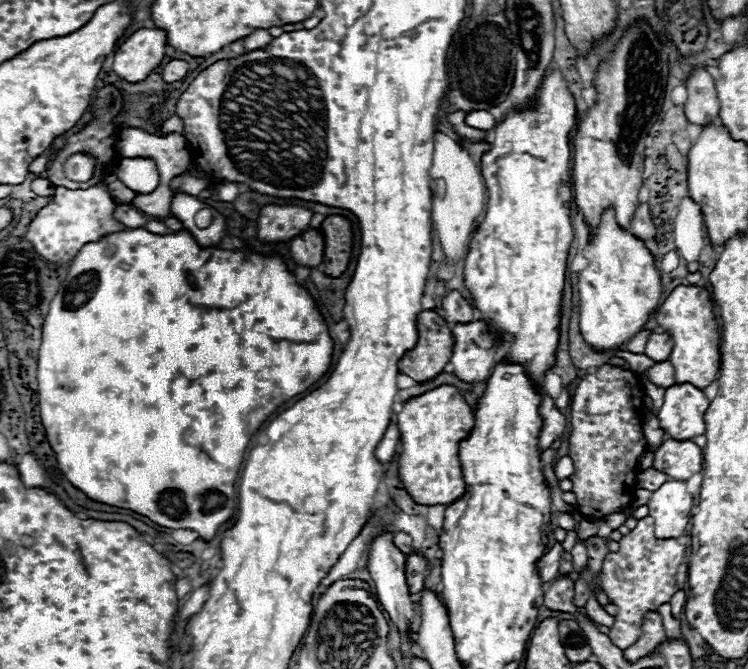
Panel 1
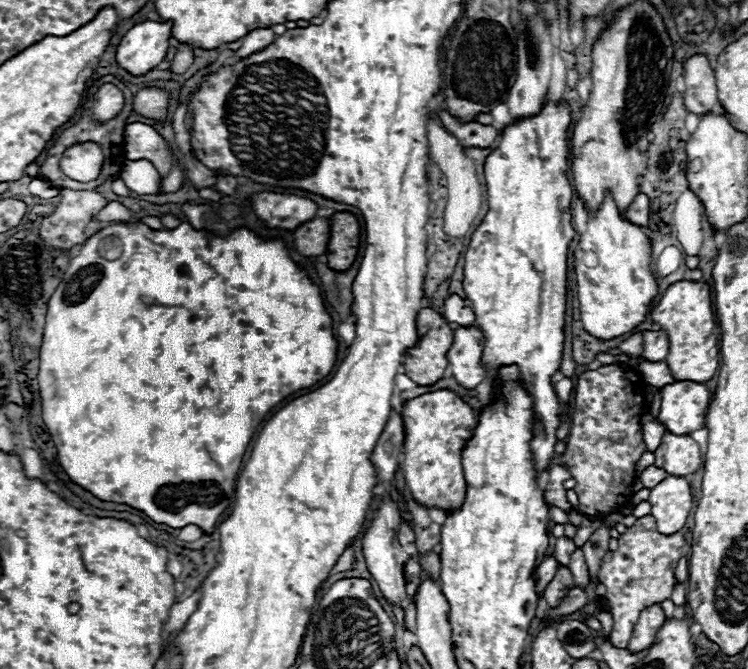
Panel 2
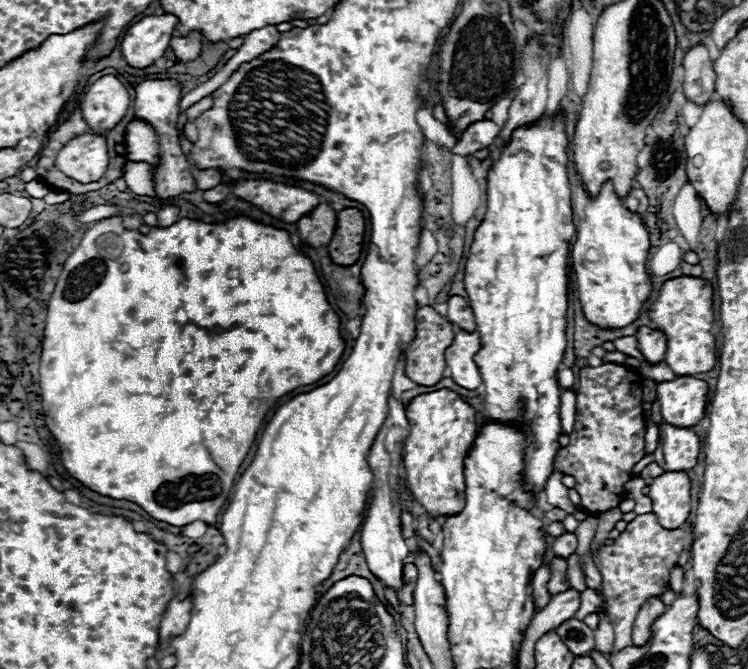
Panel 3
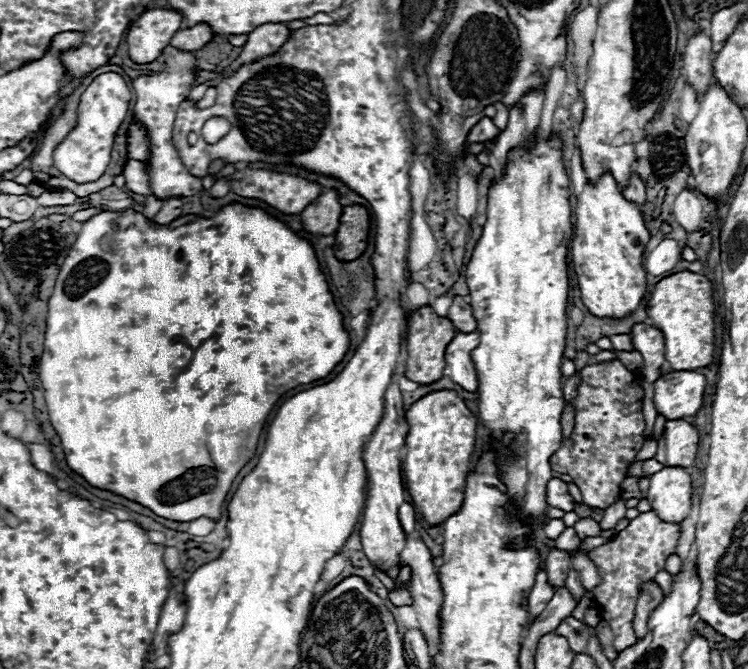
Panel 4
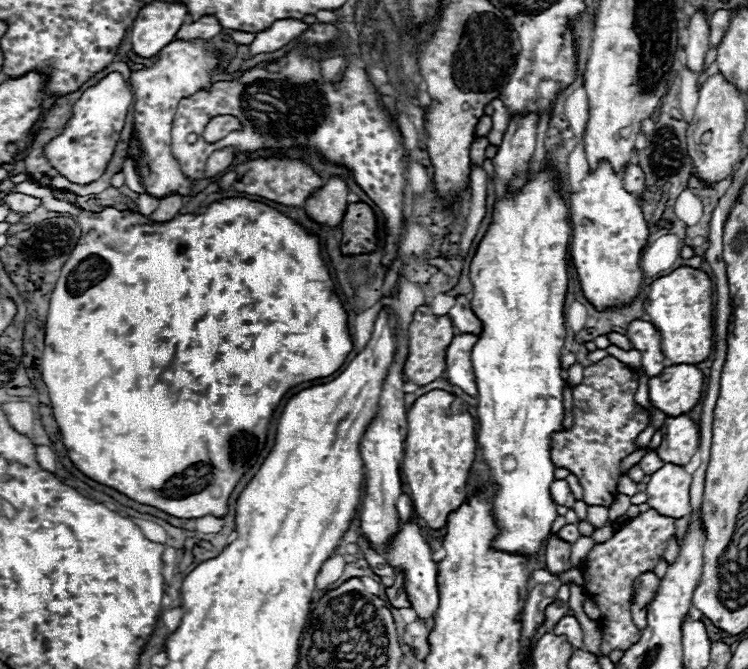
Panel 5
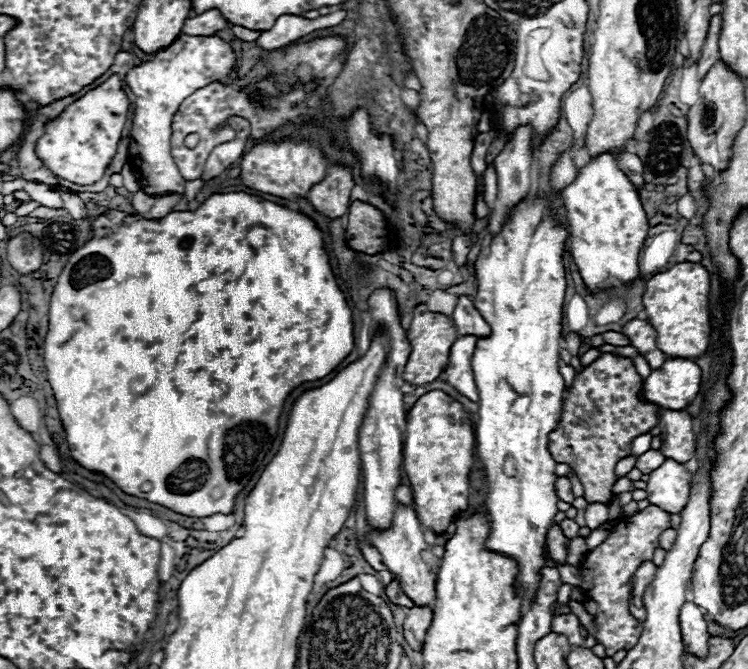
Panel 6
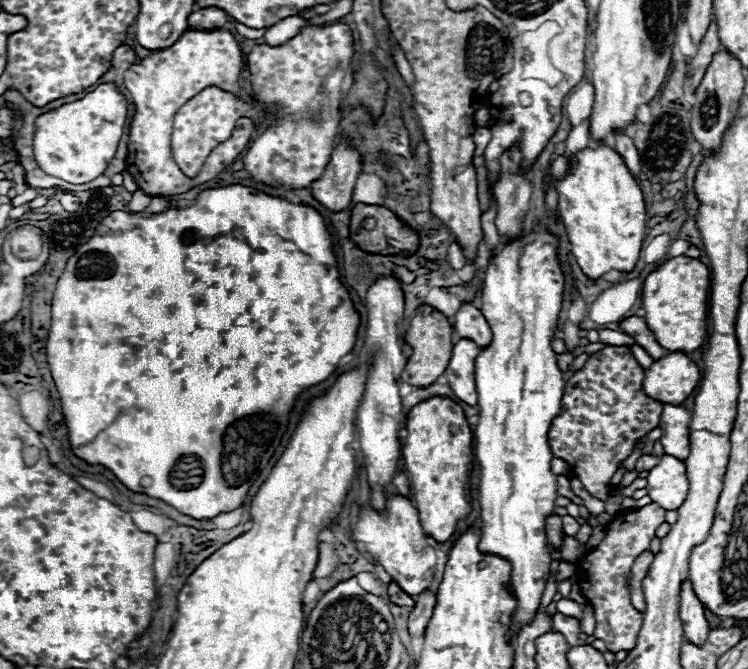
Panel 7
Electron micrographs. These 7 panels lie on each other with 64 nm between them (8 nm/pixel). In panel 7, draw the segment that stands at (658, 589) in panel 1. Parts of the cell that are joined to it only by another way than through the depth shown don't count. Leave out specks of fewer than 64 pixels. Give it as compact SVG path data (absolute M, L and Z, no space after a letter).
M652 502L640 510L628 510L614 516L614 520L606 526L604 540L576 562L576 584L582 596L594 608L594 636L598 640L604 640L606 648L612 652L632 650L636 646L636 636L642 626L642 614L632 606L628 592L628 574L634 558L650 548L650 540L654 538L656 528L664 522L664 514L666 510Z

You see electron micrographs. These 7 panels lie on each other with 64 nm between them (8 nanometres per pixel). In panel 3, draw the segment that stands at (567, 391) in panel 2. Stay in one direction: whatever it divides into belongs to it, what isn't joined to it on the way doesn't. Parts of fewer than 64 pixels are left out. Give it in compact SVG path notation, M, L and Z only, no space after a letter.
M562 366L562 368L560 368L560 372L558 372L558 382L560 382L560 386L562 386L562 388L574 388L576 378L574 378L572 368Z

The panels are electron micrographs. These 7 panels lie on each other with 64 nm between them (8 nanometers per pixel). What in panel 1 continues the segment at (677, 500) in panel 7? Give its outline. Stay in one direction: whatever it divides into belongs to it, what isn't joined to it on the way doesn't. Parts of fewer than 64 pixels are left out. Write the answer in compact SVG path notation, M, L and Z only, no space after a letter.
M668 480L652 492L648 508L654 518L654 532L660 538L678 538L690 522L694 498L682 480Z

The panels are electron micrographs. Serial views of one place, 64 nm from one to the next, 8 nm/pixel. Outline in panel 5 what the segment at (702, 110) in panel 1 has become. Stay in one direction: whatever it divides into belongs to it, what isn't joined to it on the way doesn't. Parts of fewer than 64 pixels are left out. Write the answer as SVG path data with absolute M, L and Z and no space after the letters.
M696 10L690 16L688 24L688 38L686 38L686 68L694 74L702 76L704 54L708 52L708 16L704 10Z

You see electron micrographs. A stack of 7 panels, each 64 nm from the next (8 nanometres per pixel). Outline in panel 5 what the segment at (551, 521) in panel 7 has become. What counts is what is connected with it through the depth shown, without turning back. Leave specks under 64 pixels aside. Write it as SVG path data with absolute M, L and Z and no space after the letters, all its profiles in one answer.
M558 534L548 536L546 566L548 566L550 572L556 572L556 574L562 574L568 568L572 568L572 564L570 564L570 544L564 542Z

